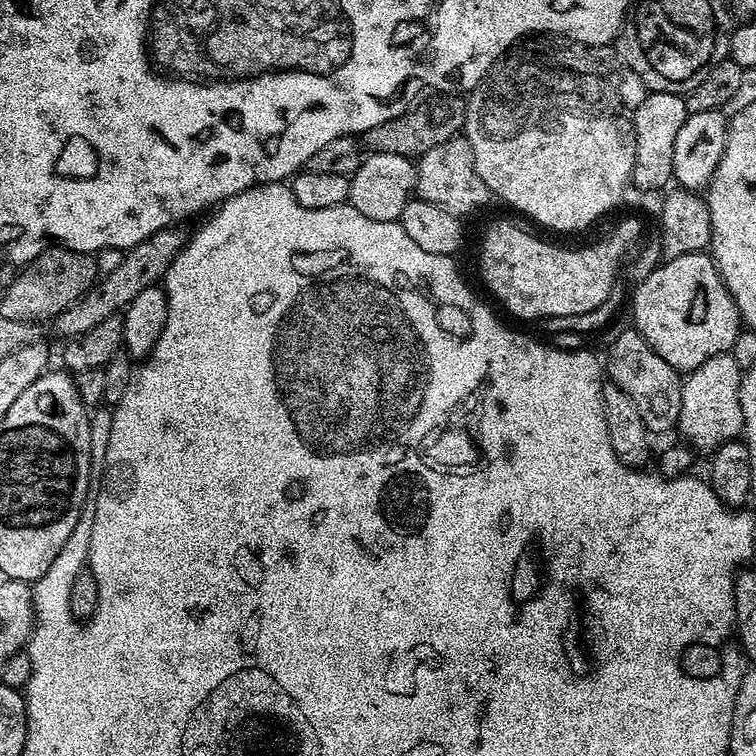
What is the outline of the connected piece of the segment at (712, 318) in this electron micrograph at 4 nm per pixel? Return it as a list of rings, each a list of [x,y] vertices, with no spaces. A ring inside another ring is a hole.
[[[707,251],[682,254],[673,260],[665,259],[646,279],[639,281],[635,288],[636,293],[633,296],[631,293],[630,296],[633,320],[631,323],[654,351],[666,358],[666,362],[670,362],[674,371],[687,374],[720,352],[731,353],[734,342],[742,331],[740,311],[719,270],[716,269],[715,260]]]

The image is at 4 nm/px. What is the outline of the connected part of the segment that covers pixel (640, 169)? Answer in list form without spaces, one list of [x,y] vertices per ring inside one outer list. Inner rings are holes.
[[[648,92],[632,115],[632,132],[636,136],[636,157],[632,171],[632,184],[644,192],[656,192],[659,188],[667,189],[673,179],[672,163],[674,162],[674,142],[678,139],[678,130],[682,130],[682,122],[688,117],[687,99],[679,92]]]

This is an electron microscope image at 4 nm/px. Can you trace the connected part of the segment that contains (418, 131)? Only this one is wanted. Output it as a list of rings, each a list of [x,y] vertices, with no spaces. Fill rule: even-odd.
[[[436,94],[433,97],[429,104],[417,103],[398,118],[366,130],[362,134],[363,147],[369,153],[402,154],[409,158],[418,158],[426,154],[426,150],[434,150],[434,146],[442,146],[442,142],[461,135],[466,118],[465,97],[460,94]]]

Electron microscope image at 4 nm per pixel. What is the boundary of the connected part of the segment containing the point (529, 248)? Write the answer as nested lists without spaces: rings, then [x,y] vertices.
[[[628,216],[616,224],[616,229],[609,236],[601,238],[589,248],[559,248],[516,224],[496,224],[484,236],[480,244],[480,276],[484,284],[504,303],[508,312],[513,312],[520,320],[539,320],[545,322],[558,315],[578,315],[601,306],[618,284],[616,275],[620,272],[620,263],[624,255],[641,239],[640,220]]]

